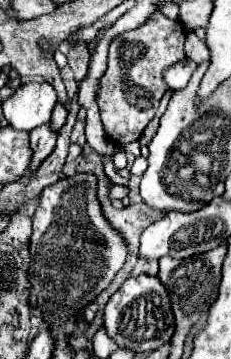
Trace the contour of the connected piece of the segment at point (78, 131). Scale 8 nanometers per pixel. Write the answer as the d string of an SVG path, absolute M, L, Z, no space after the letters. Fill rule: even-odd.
M85 111L77 113L77 121L75 121L75 127L71 131L71 143L85 147Z

